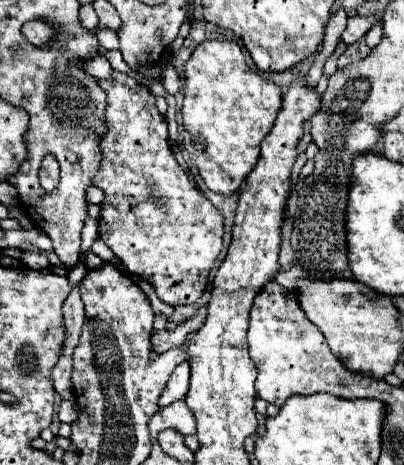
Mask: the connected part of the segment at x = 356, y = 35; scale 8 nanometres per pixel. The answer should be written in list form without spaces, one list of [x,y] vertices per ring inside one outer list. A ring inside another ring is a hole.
[[[364,16],[348,18],[348,26],[342,32],[342,42],[344,44],[354,44],[356,40],[360,40],[370,30],[372,24],[374,24],[374,18],[364,18]]]

